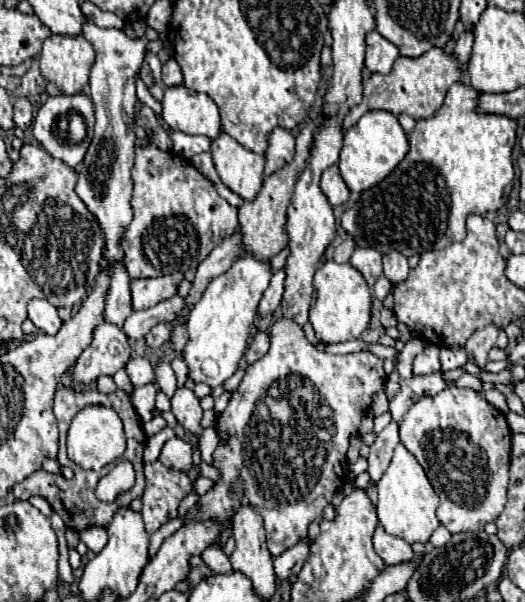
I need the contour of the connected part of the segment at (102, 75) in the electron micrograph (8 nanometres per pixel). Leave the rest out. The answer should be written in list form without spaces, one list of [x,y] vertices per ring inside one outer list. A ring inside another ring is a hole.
[[[85,18],[81,34],[95,50],[95,64],[89,76],[89,96],[95,104],[97,122],[95,122],[95,136],[89,144],[89,150],[79,170],[75,192],[83,200],[87,210],[95,216],[103,232],[105,248],[99,268],[109,270],[109,280],[111,280],[109,290],[105,294],[105,320],[121,326],[121,322],[133,312],[129,274],[123,262],[125,254],[121,248],[121,240],[125,236],[127,226],[133,220],[131,168],[135,160],[135,134],[133,134],[133,118],[135,118],[135,102],[137,102],[135,78],[145,58],[145,40],[131,38],[117,28],[99,28],[89,18]]]

